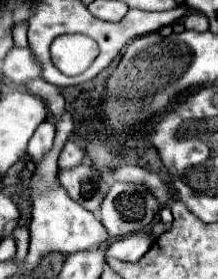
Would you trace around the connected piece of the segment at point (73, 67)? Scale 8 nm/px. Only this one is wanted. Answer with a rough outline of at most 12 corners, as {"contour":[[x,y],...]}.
{"contour":[[85,35],[52,42],[58,71],[80,75],[96,59],[98,45]]}

